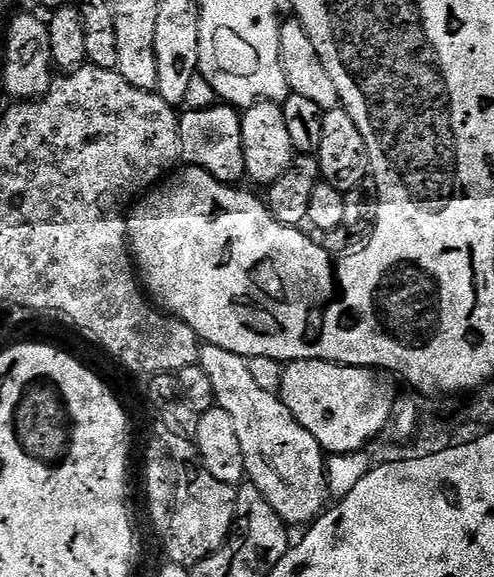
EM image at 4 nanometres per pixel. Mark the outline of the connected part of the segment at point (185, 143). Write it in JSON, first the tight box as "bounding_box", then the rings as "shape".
{"bounding_box":[179,103,245,183],"shape":[[[216,103],[208,109],[187,109],[179,117],[179,151],[188,166],[203,169],[213,179],[224,183],[244,180],[245,151],[243,150],[243,122],[240,114],[230,109],[230,104]]]}

